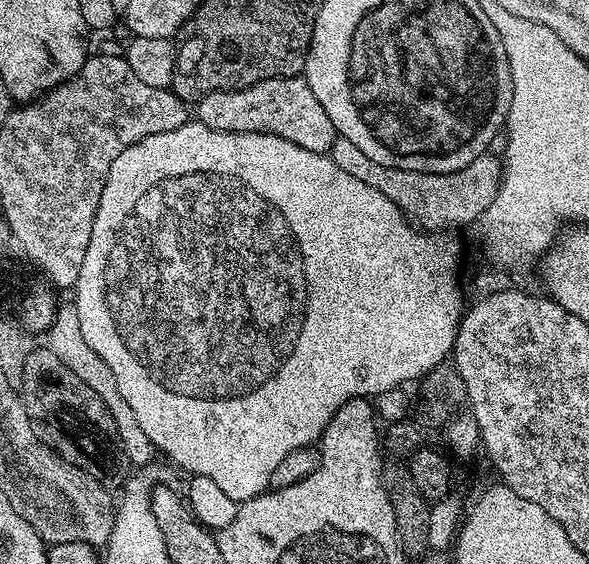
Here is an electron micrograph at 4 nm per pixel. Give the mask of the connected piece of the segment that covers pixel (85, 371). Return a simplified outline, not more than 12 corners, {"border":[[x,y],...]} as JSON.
{"border":[[59,304],[48,348],[104,399],[131,466],[156,457],[74,304]]}

